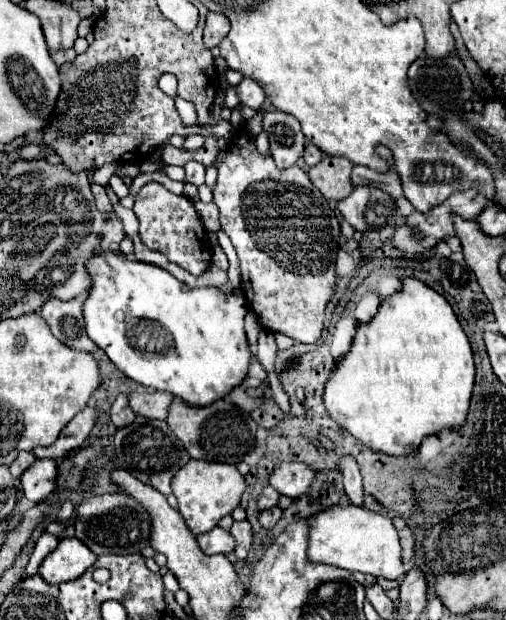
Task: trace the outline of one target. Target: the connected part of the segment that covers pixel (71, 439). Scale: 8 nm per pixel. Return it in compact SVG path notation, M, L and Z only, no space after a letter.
M85 406L79 414L75 414L75 418L61 430L59 438L55 440L55 444L51 446L39 446L35 448L35 456L37 458L61 458L63 454L67 454L67 450L73 450L77 446L81 446L85 442L85 438L89 436L91 428L97 422L97 408L95 406Z

